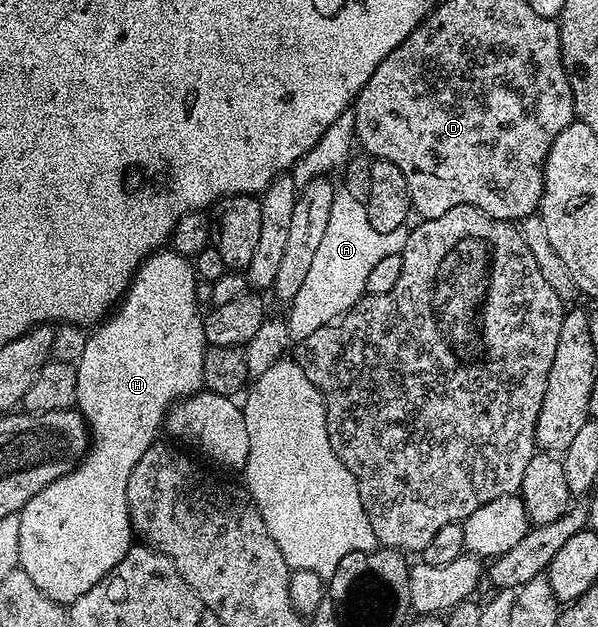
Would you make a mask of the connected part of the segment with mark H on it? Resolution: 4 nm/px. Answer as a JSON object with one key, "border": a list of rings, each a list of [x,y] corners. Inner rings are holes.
{"border":[[[171,249],[152,252],[141,262],[141,266],[133,274],[128,289],[125,290],[121,302],[116,304],[112,314],[102,319],[100,323],[96,324],[95,329],[88,332],[89,340],[83,349],[83,357],[79,357],[79,361],[75,365],[77,368],[77,401],[75,407],[85,419],[87,430],[91,436],[91,446],[73,470],[63,477],[59,477],[59,481],[51,481],[51,485],[47,485],[47,489],[35,493],[35,497],[31,497],[31,501],[27,501],[27,505],[21,508],[19,512],[20,570],[25,571],[27,577],[31,577],[31,581],[35,581],[35,585],[39,585],[39,589],[43,589],[43,593],[47,593],[47,597],[51,597],[51,601],[68,605],[74,603],[79,597],[83,597],[83,593],[87,593],[87,589],[91,589],[91,585],[98,583],[111,569],[115,569],[115,565],[119,565],[119,561],[123,561],[123,557],[134,542],[135,532],[133,522],[129,520],[129,506],[127,505],[127,481],[131,477],[131,469],[135,469],[139,457],[143,457],[143,453],[147,453],[147,449],[158,442],[157,430],[162,430],[165,417],[174,402],[196,395],[203,387],[203,357],[207,344],[205,342],[203,311],[197,301],[198,282],[197,272],[193,270],[193,264],[190,260],[183,258]]]}

